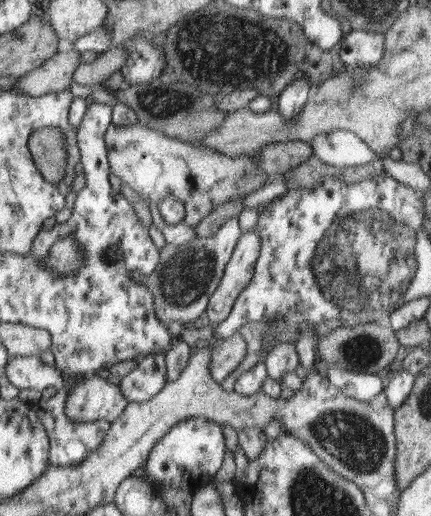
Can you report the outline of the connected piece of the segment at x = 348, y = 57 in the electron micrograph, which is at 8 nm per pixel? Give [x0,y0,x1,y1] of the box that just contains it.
[340,30,385,68]

